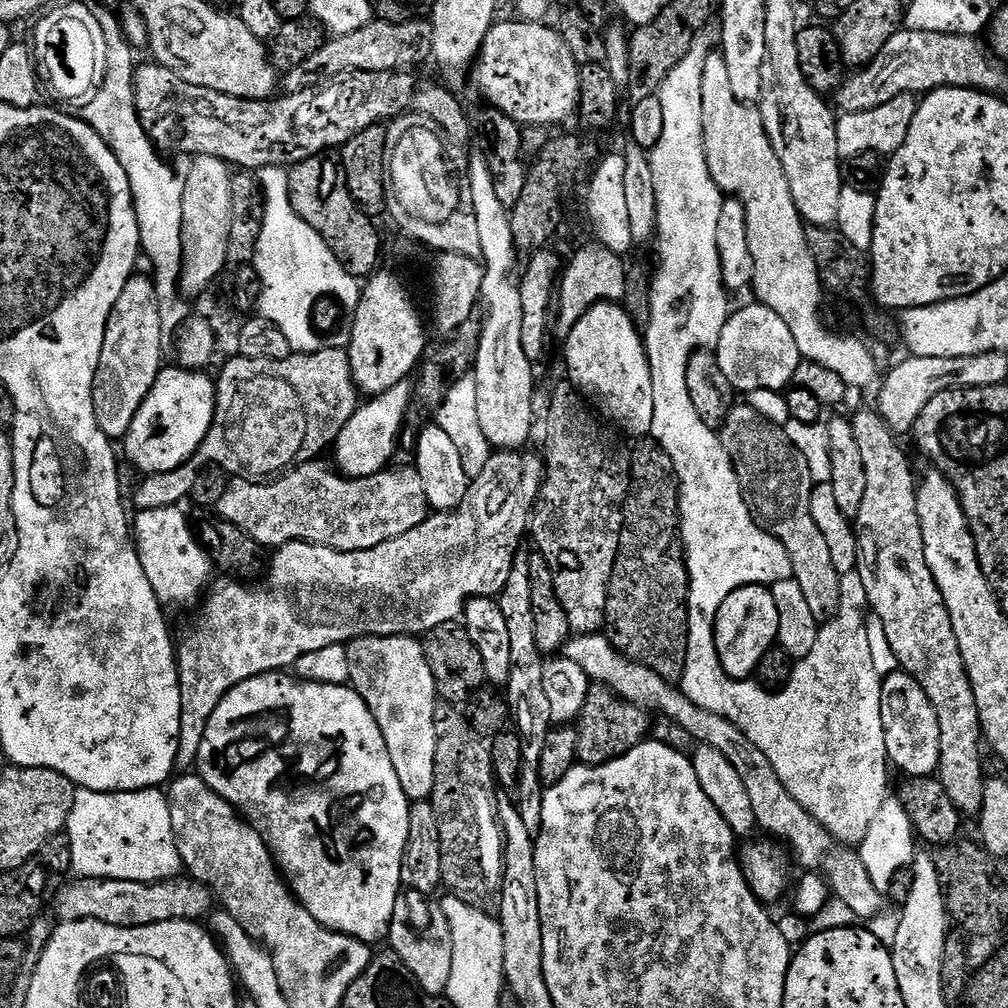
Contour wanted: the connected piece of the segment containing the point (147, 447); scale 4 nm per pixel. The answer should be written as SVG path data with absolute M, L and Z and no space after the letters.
M179 366L161 367L158 378L146 394L146 402L134 414L130 430L122 441L122 456L140 474L169 472L181 468L200 449L216 413L216 381L204 372L190 372Z

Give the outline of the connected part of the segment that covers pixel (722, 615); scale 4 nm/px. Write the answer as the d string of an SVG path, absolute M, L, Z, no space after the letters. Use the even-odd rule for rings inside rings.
M765 585L742 587L730 594L715 620L715 648L723 669L732 680L749 679L760 660L777 643L778 608Z

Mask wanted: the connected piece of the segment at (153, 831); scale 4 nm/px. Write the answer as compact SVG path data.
M144 788L141 792L95 792L94 790L79 789L74 798L72 813L66 829L70 854L72 855L72 872L77 877L86 880L125 880L126 882L142 882L157 884L163 880L175 880L181 875L184 863L178 854L178 846L174 842L174 826L170 826L170 806L167 795L160 788Z

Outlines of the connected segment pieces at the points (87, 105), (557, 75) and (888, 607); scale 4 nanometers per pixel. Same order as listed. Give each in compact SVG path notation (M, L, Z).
M92 3L86 10L86 16L78 18L84 25L94 54L92 68L92 84L88 92L82 96L66 96L58 86L50 89L51 95L71 115L86 122L110 146L110 150L118 158L122 170L126 170L126 178L130 182L132 201L136 207L140 246L143 255L152 263L156 293L160 303L162 330L165 334L176 334L183 329L190 315L190 309L183 304L180 291L180 271L182 270L182 190L186 190L187 171L183 167L172 169L163 164L161 153L152 139L144 133L140 116L136 112L136 99L132 89L133 49L124 38L122 24L113 13L102 6Z
M513 19L493 23L486 34L480 54L474 61L476 88L492 103L495 111L506 114L515 124L543 129L547 129L548 124L564 124L577 115L580 103L580 69L574 62L574 54L570 54L570 46L566 46L563 35L557 29L555 32L547 28L547 23Z
M879 411L860 412L857 416L853 415L851 421L854 426L854 438L862 449L862 463L866 465L866 495L862 501L862 510L857 514L854 524L858 529L860 541L858 571L866 588L868 606L871 615L877 616L882 626L886 626L886 639L890 641L890 650L894 650L894 658L898 658L900 668L913 676L922 686L922 690L926 690L938 714L938 730L942 742L938 769L941 786L946 790L946 794L950 794L950 802L954 802L960 813L976 814L983 805L986 781L984 764L980 761L982 729L978 702L974 702L974 690L970 686L970 678L962 662L962 650L958 650L958 638L954 638L954 626L950 622L942 590L938 590L938 582L934 582L934 574L930 574L930 566L926 566L922 526L918 522L916 509L918 476L917 473L912 473L912 464L908 461L907 454L896 445L897 437L880 417Z

